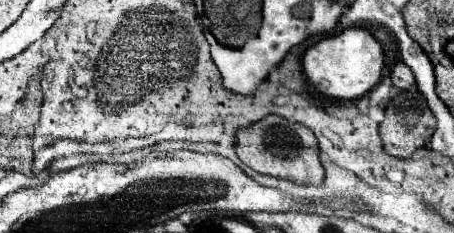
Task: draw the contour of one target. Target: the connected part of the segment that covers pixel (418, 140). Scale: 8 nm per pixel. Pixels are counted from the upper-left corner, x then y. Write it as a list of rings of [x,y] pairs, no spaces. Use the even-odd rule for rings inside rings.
[[[412,87],[410,91],[396,91],[392,95],[392,101],[386,107],[386,117],[380,125],[380,139],[382,139],[382,147],[388,155],[392,157],[400,157],[406,159],[410,157],[416,149],[422,149],[428,145],[432,133],[434,133],[434,115],[430,113],[426,99],[416,91],[416,87]]]

